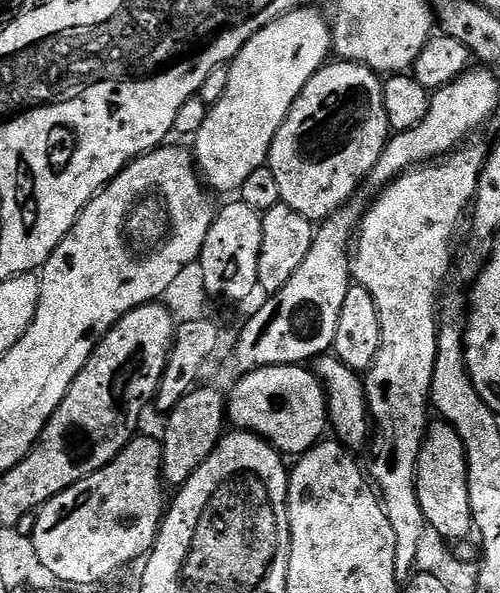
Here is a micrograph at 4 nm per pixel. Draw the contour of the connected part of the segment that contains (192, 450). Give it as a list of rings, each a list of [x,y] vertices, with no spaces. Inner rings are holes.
[[[203,384],[201,387],[195,387],[176,403],[176,407],[171,409],[165,418],[166,430],[160,434],[162,443],[162,480],[167,486],[180,487],[187,481],[194,472],[212,455],[212,451],[218,446],[218,442],[224,436],[222,429],[222,420],[225,422],[228,417],[228,397],[225,392],[221,393],[214,385]]]

